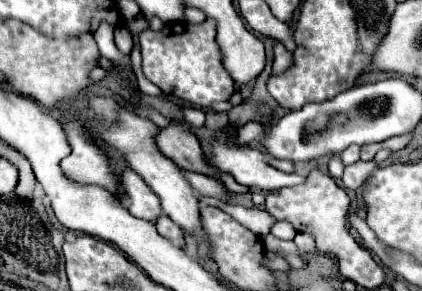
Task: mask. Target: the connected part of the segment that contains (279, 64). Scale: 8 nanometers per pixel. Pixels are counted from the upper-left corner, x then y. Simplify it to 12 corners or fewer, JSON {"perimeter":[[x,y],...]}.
{"perimeter":[[280,43],[274,45],[274,73],[292,65],[292,53]]}

